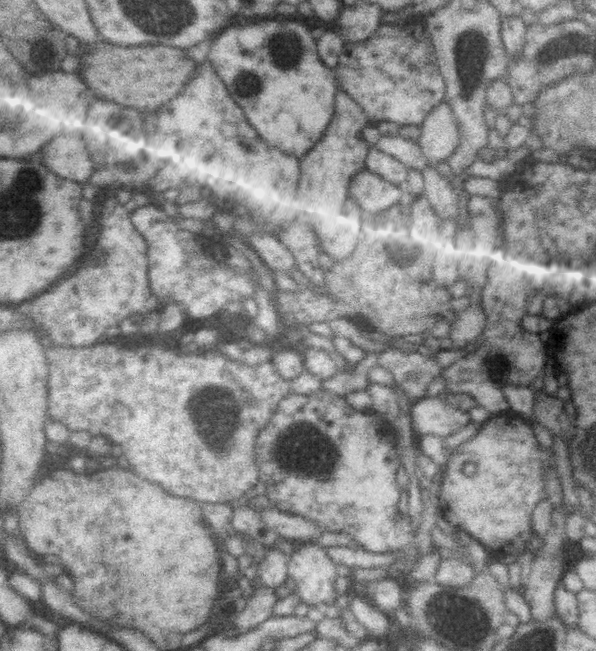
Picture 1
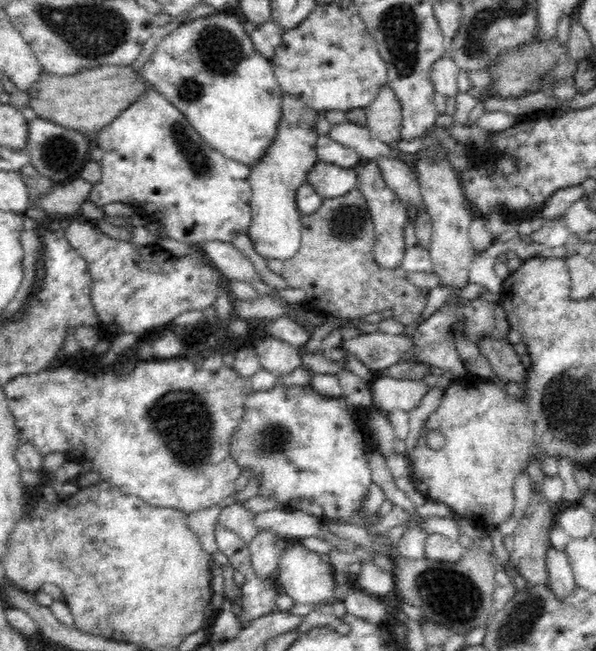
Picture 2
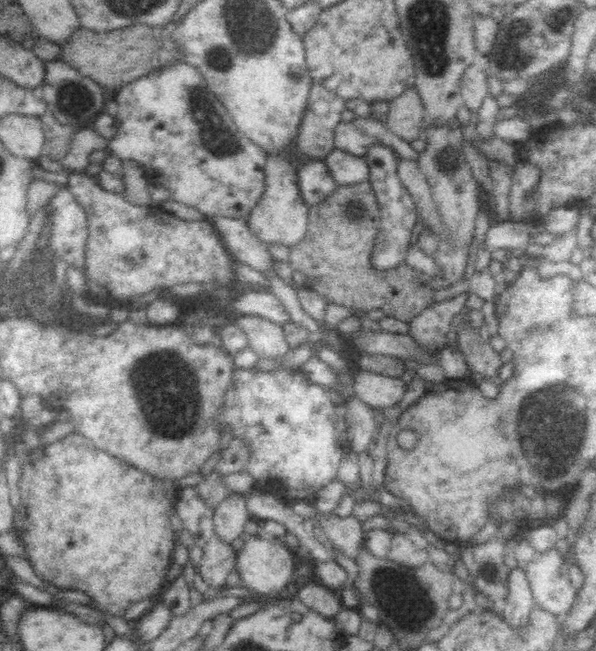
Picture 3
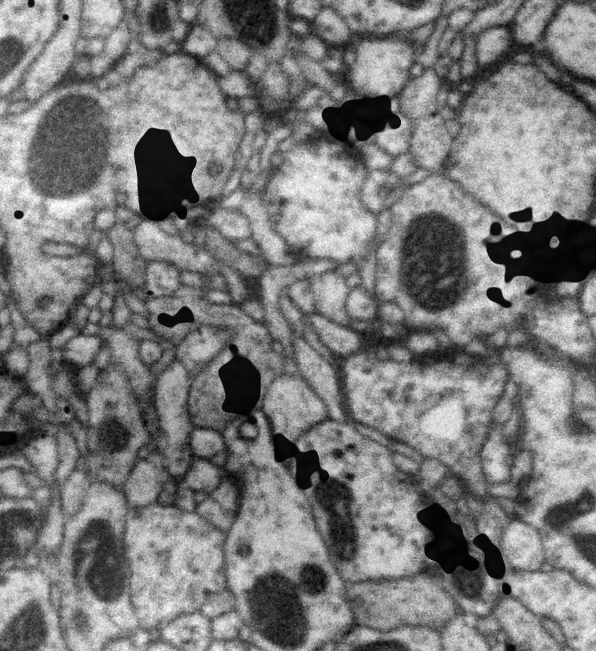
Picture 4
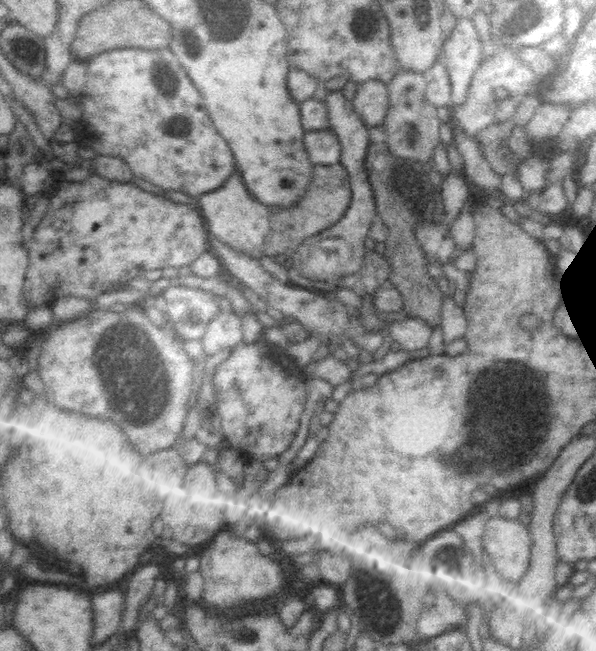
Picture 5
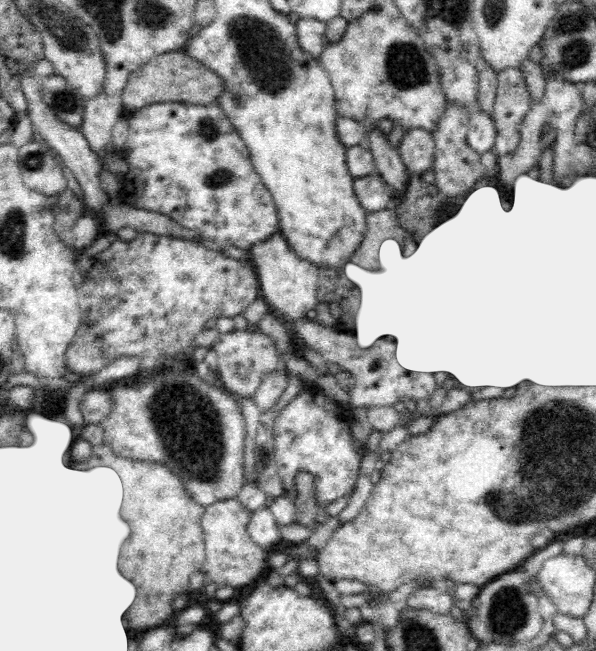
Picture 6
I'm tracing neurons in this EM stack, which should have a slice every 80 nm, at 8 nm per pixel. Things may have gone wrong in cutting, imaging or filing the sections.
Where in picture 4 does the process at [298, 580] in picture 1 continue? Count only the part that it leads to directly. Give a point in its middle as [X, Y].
[380, 68]

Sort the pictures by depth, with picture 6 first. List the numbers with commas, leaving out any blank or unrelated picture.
6, 5, 4, 3, 2, 1

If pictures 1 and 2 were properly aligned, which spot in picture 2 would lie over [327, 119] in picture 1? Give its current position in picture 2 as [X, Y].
[270, 114]

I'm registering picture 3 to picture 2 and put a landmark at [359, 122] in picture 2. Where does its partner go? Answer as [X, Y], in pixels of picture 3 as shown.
[378, 113]

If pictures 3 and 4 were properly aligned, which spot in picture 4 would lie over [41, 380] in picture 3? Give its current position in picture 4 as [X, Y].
[557, 305]

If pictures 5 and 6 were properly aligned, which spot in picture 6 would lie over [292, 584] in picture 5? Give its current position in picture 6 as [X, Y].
[333, 624]

